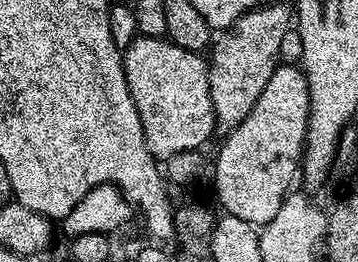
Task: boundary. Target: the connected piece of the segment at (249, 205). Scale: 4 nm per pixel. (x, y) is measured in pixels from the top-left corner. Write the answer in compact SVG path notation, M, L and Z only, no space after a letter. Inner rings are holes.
M302 66L276 67L249 117L226 132L224 139L227 140L219 147L219 156L215 159L215 195L226 214L256 225L277 217L277 209L281 209L292 190L291 182L295 175L297 179L301 167L310 116L309 85Z

